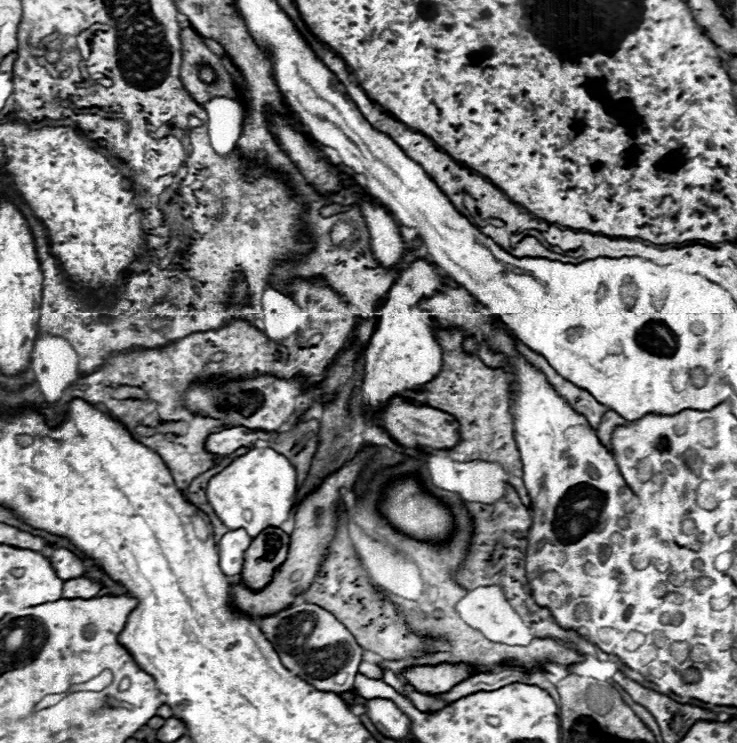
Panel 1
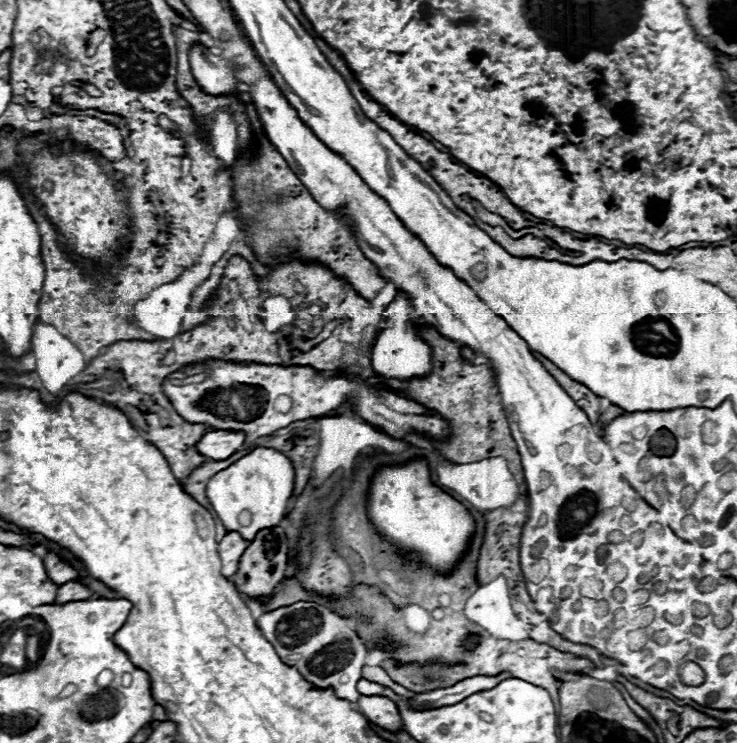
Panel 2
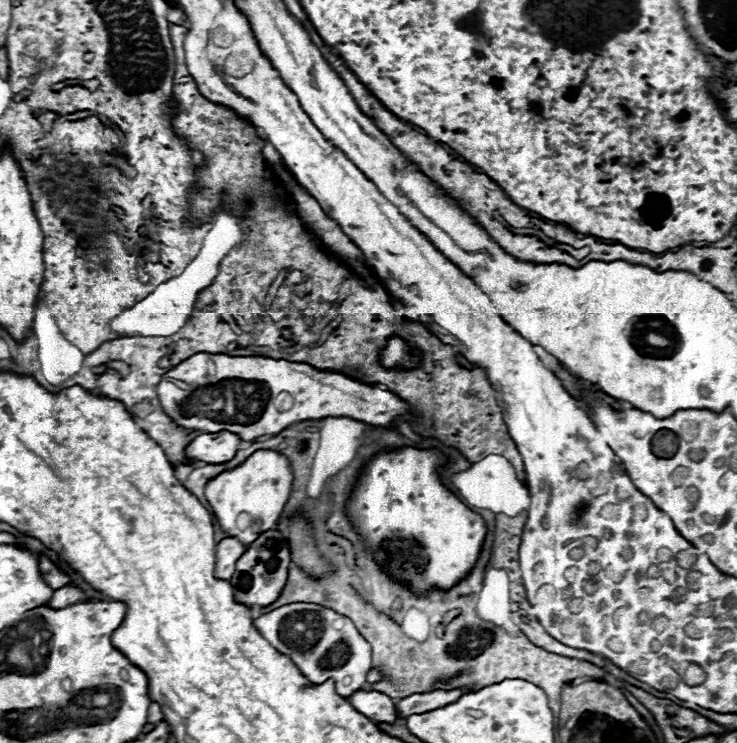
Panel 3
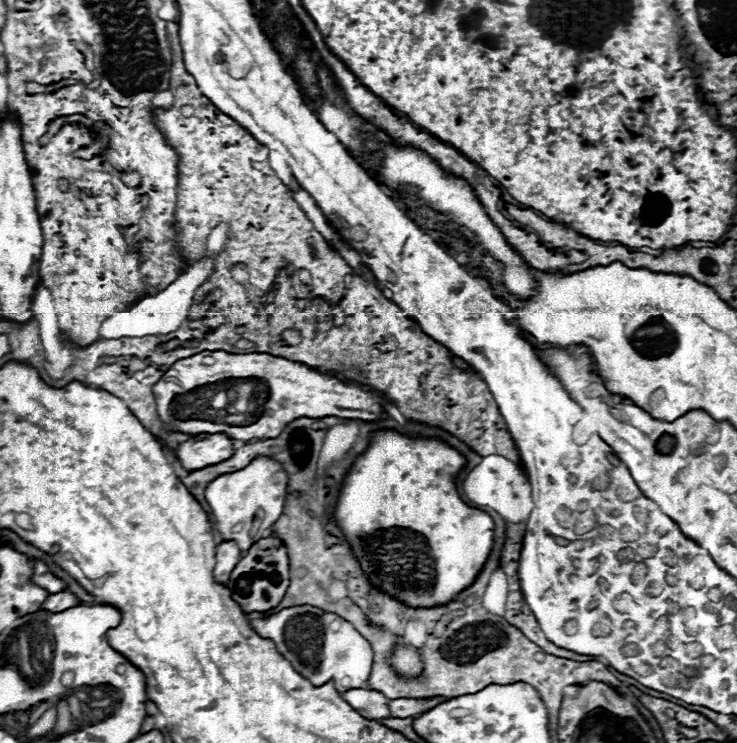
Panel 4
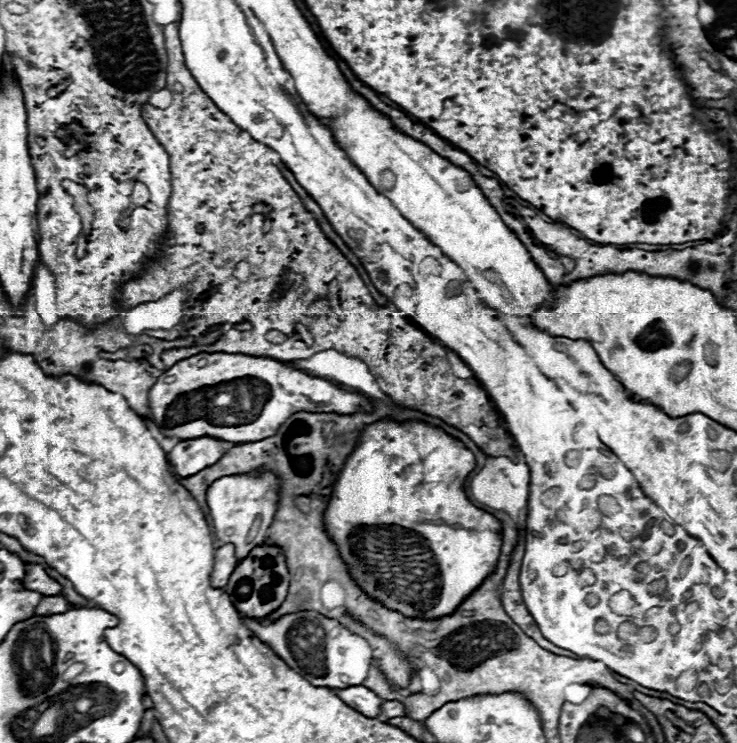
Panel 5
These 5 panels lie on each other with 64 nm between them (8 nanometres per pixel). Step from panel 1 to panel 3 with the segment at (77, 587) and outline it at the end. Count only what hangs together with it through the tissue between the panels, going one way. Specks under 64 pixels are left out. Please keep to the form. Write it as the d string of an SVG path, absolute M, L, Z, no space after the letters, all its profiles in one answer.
M64 586L64 588L60 588L60 590L56 590L52 594L52 600L48 600L46 606L50 606L50 608L66 608L68 604L76 604L80 600L84 600L84 594L78 588Z

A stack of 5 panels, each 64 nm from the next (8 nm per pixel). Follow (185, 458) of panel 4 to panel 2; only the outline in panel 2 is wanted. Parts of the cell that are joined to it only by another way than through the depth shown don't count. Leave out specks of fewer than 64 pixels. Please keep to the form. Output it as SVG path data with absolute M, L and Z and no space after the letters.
M206 432L198 444L196 444L196 450L206 456L208 460L226 460L230 458L236 450L240 450L242 446L242 440L244 440L244 432Z

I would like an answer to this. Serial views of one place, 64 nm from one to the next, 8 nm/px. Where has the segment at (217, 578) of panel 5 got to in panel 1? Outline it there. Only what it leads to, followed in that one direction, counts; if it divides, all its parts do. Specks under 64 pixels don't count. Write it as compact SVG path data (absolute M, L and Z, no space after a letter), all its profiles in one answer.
M230 530L222 536L218 542L218 554L220 554L220 568L226 576L234 576L242 570L244 564L244 552L250 546L252 538L244 530Z

